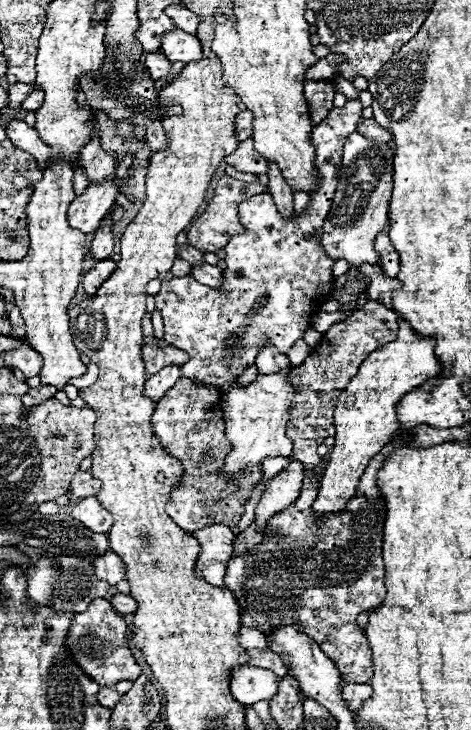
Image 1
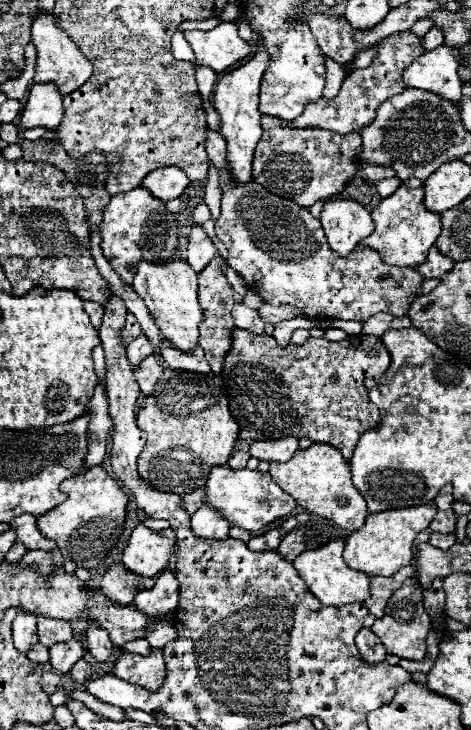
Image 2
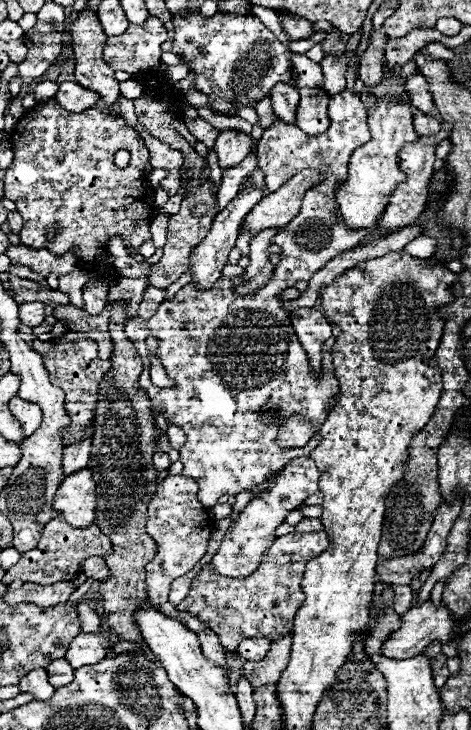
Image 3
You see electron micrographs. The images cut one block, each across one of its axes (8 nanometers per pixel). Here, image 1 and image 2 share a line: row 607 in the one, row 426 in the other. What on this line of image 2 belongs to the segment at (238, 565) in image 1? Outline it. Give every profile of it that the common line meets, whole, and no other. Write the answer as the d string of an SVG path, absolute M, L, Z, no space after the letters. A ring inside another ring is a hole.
M232 328L232 346L224 356L222 380L228 394L228 406L232 418L240 426L240 438L248 442L274 440L284 436L310 438L312 442L326 442L342 452L346 460L352 458L358 438L380 424L377 407L368 400L364 386L366 378L382 376L390 366L390 354L380 338L374 336L350 336L342 342L330 342L324 338L308 338L302 346L280 346L274 336L250 334L244 328Z

